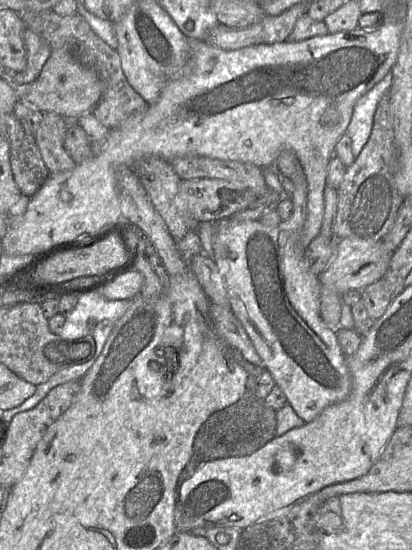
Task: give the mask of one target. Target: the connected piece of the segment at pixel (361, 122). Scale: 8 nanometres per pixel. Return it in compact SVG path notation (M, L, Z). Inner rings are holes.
M389 72L371 90L356 102L346 134L352 143L352 153L356 158L367 143L372 127L377 105L391 86L392 72Z

